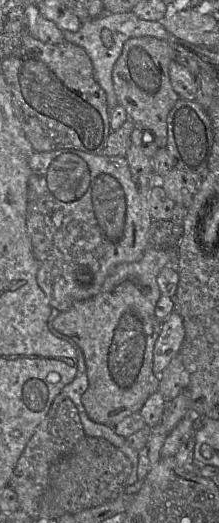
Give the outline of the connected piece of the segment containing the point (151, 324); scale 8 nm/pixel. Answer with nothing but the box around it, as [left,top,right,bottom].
[52,245,176,429]

